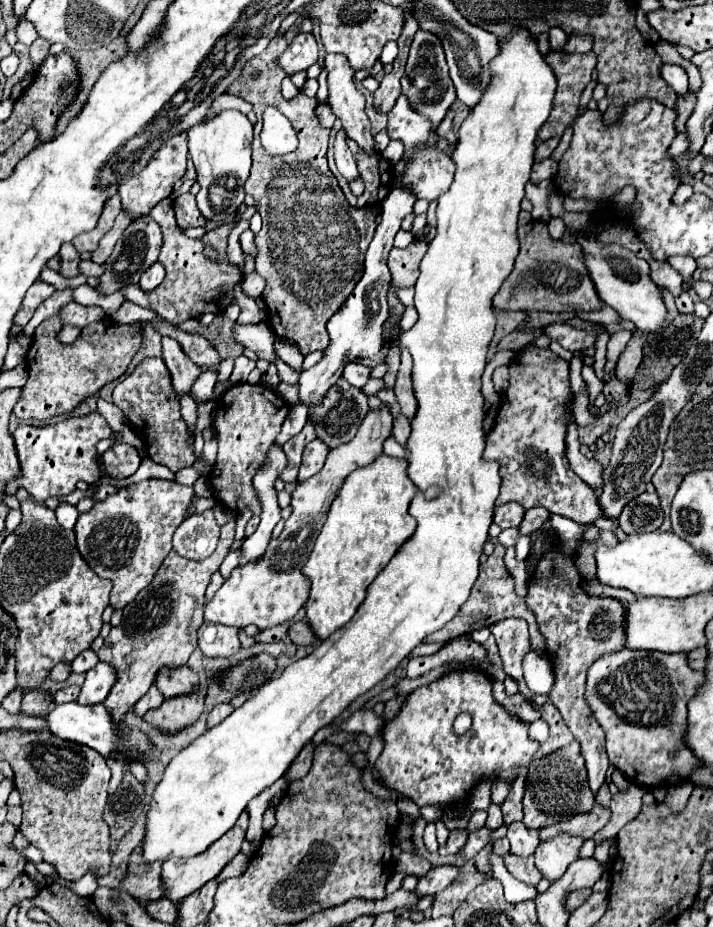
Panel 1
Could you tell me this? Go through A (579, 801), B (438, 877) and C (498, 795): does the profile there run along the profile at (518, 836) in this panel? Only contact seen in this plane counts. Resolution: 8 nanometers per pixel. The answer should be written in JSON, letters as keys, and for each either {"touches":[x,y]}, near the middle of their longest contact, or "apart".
{"A":{"touches":[528,827]},"B":"apart","C":"apart"}

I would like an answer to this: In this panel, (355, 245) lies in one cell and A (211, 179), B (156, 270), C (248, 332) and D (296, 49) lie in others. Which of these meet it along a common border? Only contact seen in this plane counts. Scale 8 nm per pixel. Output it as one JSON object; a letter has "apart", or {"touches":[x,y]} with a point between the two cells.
{"A":{"touches":[250,160]},"B":"apart","C":{"touches":[271,328]},"D":{"touches":[279,64]}}

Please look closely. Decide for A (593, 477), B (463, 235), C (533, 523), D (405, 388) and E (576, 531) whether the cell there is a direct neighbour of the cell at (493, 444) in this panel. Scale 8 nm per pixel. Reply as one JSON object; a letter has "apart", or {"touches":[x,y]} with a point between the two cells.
{"A":{"touches":[568,462]},"B":{"touches":[498,469]},"C":{"touches":[540,506]},"D":"apart","E":{"touches":[569,518]}}

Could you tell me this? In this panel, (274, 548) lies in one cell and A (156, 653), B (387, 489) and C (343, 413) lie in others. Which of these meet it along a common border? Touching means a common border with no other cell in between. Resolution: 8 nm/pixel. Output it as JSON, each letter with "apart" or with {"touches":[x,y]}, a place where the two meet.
{"A":{"touches":[203,611]},"B":{"touches":[323,524]},"C":{"touches":[354,435]}}

